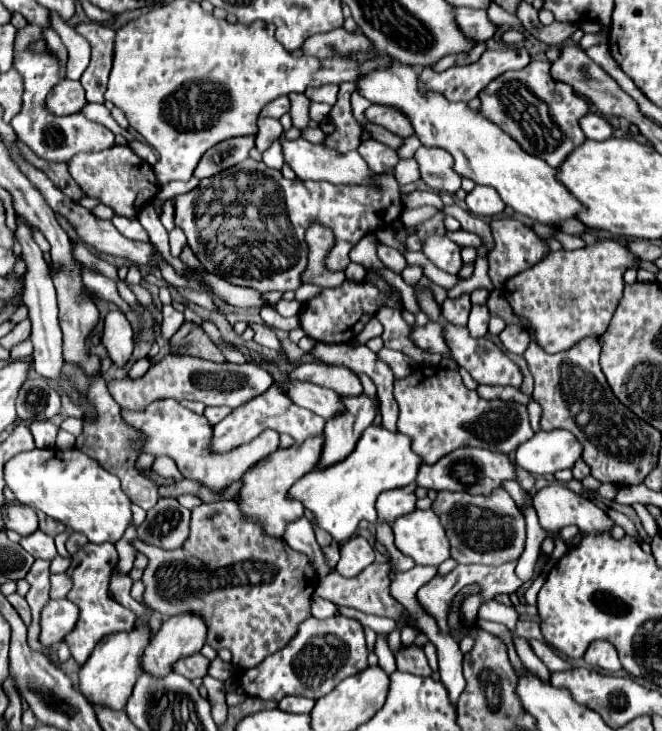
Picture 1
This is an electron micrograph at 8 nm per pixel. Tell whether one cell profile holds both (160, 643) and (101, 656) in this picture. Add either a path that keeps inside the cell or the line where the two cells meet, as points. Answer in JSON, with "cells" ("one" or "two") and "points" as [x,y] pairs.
{"cells":"two","points":[[142,673],[140,667],[140,659],[142,658],[143,652],[145,651],[147,644],[149,644],[150,637],[152,637],[152,635]]}

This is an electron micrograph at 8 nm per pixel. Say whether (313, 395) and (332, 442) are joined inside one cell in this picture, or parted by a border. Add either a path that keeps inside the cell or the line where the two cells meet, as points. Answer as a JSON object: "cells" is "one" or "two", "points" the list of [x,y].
{"cells":"two","points":[[326,421],[331,421],[332,419],[335,419],[337,416],[344,415],[346,413],[346,404],[343,402],[342,397]]}

